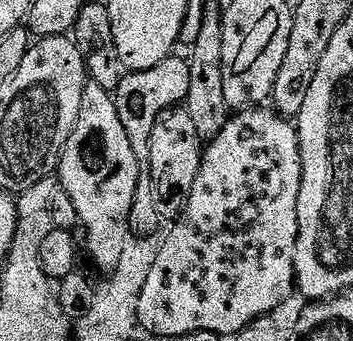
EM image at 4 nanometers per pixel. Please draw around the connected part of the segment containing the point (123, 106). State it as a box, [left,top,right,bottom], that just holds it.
[114,56,190,166]

